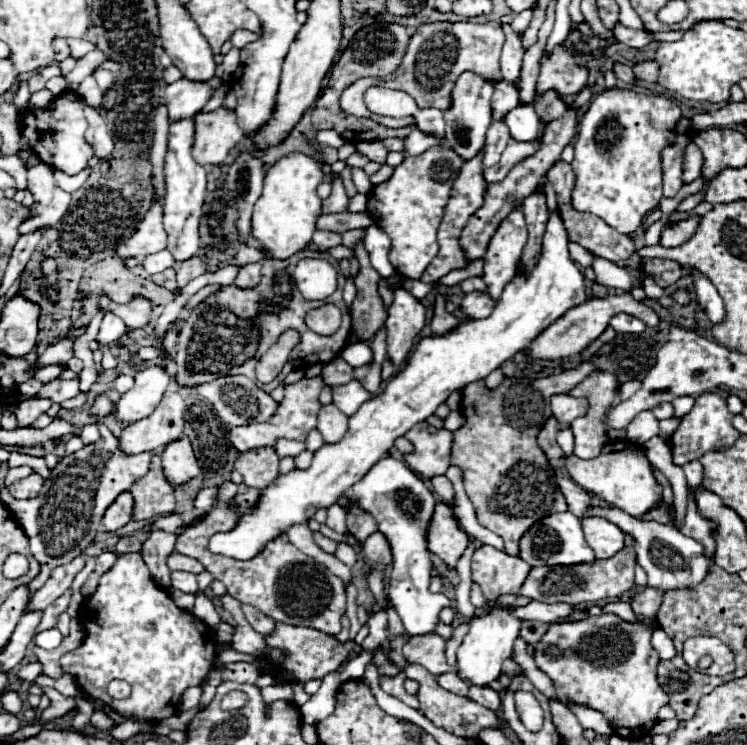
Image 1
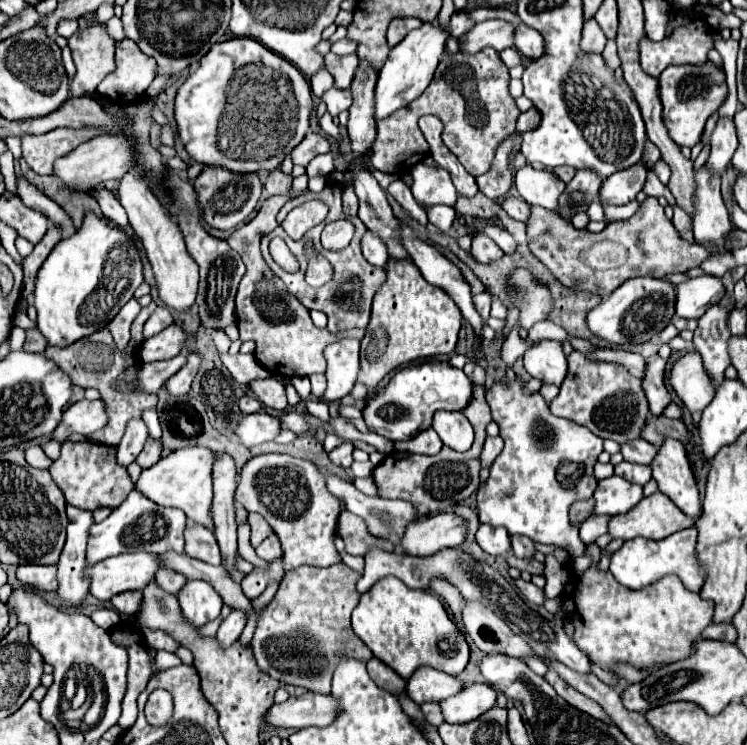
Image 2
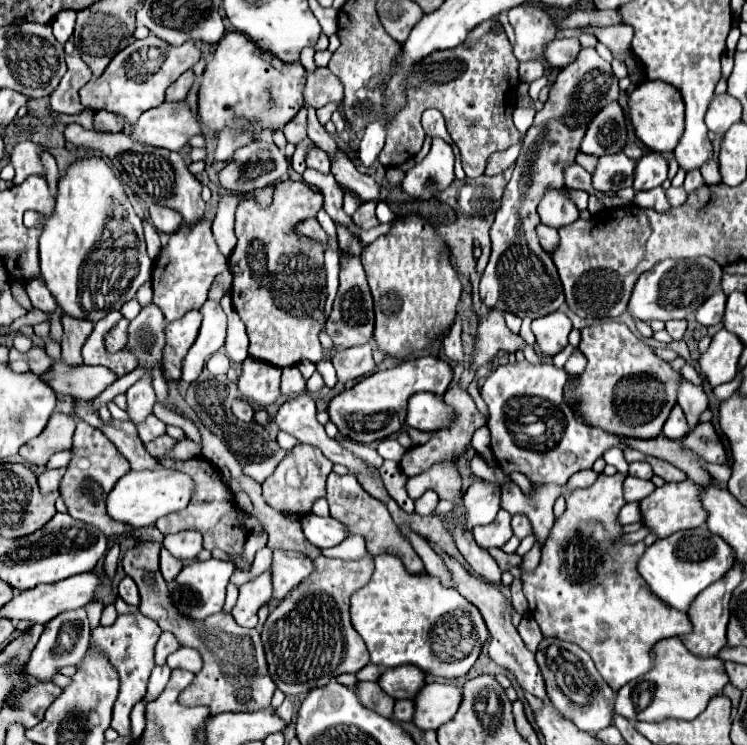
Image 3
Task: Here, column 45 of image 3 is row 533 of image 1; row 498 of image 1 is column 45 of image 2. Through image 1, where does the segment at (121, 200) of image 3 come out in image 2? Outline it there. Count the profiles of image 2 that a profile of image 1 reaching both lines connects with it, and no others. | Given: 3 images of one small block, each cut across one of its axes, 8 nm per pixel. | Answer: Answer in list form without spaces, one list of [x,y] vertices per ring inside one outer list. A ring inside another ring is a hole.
[[[86,212],[82,226],[72,236],[62,238],[38,270],[34,292],[38,330],[50,346],[70,346],[104,328],[134,296],[142,280],[142,260],[132,236],[110,220]]]

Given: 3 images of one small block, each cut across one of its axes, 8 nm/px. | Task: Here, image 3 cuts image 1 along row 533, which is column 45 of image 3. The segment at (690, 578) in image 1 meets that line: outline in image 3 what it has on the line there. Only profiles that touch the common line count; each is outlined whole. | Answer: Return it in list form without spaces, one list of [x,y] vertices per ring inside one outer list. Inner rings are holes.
[[[86,608],[68,610],[68,612],[52,618],[48,624],[44,624],[44,632],[42,632],[36,648],[32,650],[32,656],[26,664],[26,672],[30,676],[36,676],[38,682],[50,682],[60,666],[80,664],[80,660],[88,648],[88,638],[90,638],[90,626],[88,626],[88,618],[86,618]]]

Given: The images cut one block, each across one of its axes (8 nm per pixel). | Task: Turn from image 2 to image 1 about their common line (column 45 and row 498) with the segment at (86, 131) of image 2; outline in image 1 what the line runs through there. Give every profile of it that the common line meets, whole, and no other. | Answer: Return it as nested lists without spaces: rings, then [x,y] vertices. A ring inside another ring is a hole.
[[[160,456],[152,458],[148,474],[140,482],[134,482],[130,494],[136,500],[132,520],[148,520],[174,512],[174,490],[164,476]]]

